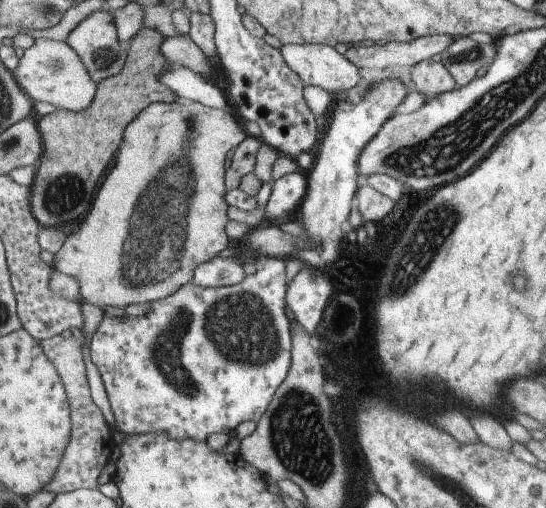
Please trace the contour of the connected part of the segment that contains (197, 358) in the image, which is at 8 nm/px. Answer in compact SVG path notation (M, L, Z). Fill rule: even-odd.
M269 258L264 267L254 275L246 276L239 284L223 288L206 288L198 286L192 281L181 287L175 294L163 300L151 304L151 312L144 316L116 317L106 315L101 323L100 329L96 330L91 343L91 359L96 365L111 411L115 419L115 425L119 431L128 436L139 436L140 434L155 434L156 432L170 433L174 439L194 439L194 441L206 441L212 433L224 433L233 436L235 429L245 421L259 421L265 415L278 388L285 383L289 375L290 366L293 364L291 321L287 314L287 292L286 283L286 259Z

